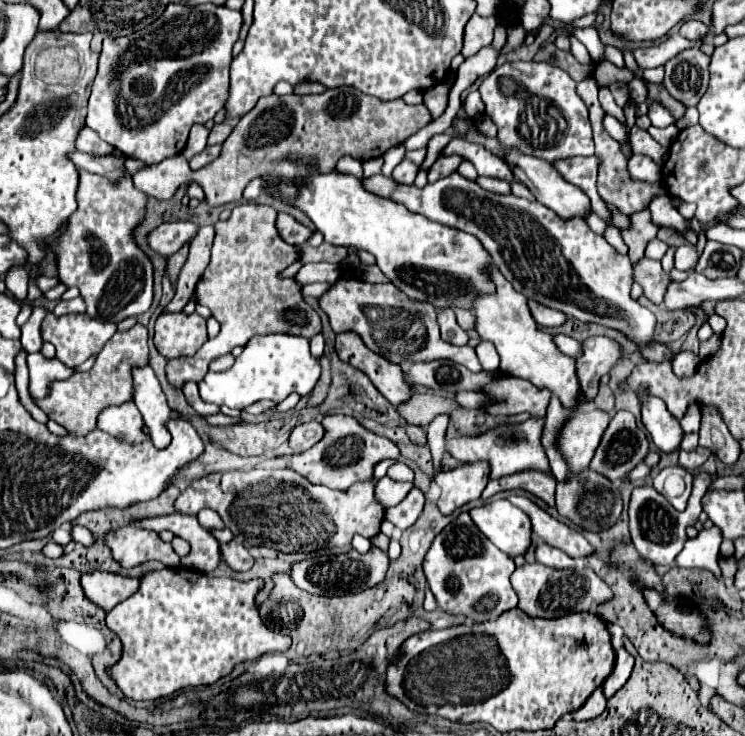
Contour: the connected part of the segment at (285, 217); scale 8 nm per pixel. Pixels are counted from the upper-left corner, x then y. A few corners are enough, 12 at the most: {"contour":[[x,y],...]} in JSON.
{"contour":[[287,212],[277,214],[279,236],[287,244],[303,244],[311,230]]}

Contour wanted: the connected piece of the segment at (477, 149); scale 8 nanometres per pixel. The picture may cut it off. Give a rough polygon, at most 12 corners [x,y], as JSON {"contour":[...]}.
{"contour":[[453,138],[441,154],[461,154],[479,176],[517,180],[511,166],[481,144]]}

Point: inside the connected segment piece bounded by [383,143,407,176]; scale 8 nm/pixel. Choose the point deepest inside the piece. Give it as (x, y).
(393, 156)

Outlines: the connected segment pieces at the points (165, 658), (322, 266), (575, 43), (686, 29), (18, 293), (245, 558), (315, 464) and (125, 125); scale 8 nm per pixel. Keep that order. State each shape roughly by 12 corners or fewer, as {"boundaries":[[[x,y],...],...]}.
{"boundaries":[[[145,572],[107,612],[129,700],[285,652],[265,582]],[[303,264],[293,278],[299,284],[335,282],[339,266]],[[574,36],[569,38],[571,53],[584,65],[592,64],[586,47]],[[685,20],[679,34],[689,40],[705,38],[709,26]],[[11,266],[5,284],[17,300],[27,298],[27,272]],[[235,540],[221,544],[223,560],[237,572],[247,572],[255,558]],[[329,414],[327,434],[281,456],[311,484],[347,490],[399,458],[391,440],[351,416]],[[241,12],[105,38],[87,126],[157,164],[223,108]]]}

